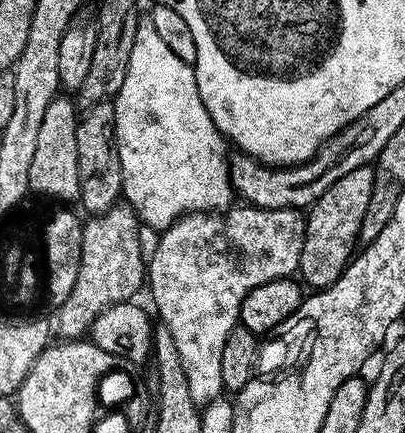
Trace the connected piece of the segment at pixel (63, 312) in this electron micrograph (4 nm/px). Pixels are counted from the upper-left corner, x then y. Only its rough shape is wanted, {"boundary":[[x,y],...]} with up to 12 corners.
{"boundary":[[128,205],[86,218],[79,278],[56,308],[72,341],[147,279]]}

